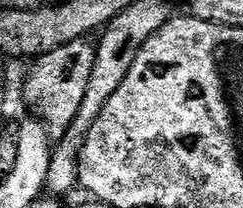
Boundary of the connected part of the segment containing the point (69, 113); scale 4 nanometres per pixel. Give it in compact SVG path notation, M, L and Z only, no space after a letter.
M82 38L75 42L67 42L56 48L54 52L44 52L36 57L28 69L24 95L29 95L33 104L41 106L49 135L60 142L65 131L75 122L75 114L79 114L79 106L83 106L83 97L87 94L87 82L91 82L91 69L95 67L97 45L92 39Z

